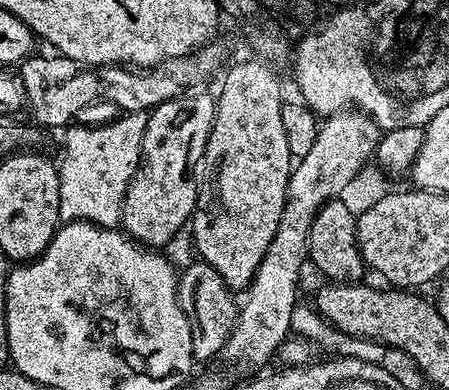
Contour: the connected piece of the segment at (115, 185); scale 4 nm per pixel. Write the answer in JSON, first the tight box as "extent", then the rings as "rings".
{"extent":[58,112,148,228],"rings":[[[124,112],[109,124],[91,128],[73,123],[63,129],[64,157],[58,160],[58,210],[61,221],[85,220],[99,228],[116,228],[120,224],[126,190],[140,169],[142,138],[148,113]]]}

